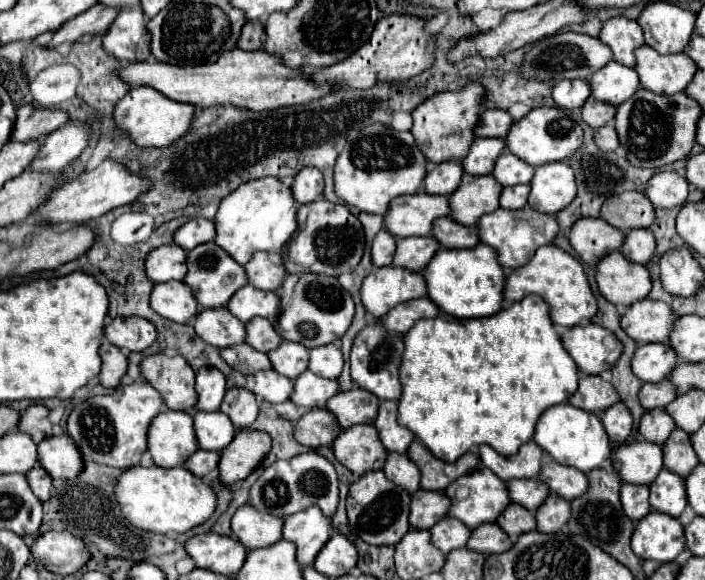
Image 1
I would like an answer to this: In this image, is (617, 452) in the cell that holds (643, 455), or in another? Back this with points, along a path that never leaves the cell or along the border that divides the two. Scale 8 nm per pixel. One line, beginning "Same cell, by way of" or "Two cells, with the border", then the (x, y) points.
Same cell, by way of (642, 454)

